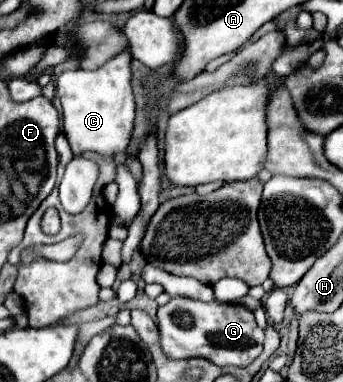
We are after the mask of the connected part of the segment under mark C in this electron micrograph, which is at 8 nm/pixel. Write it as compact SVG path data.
M122 51L100 69L74 69L64 71L56 81L56 91L62 101L64 111L64 135L72 145L74 155L84 151L94 151L116 167L116 183L118 183L118 199L114 203L114 213L130 225L134 215L140 209L140 197L136 191L136 179L126 167L128 145L134 127L134 95L132 95L132 73L130 73L128 51Z

